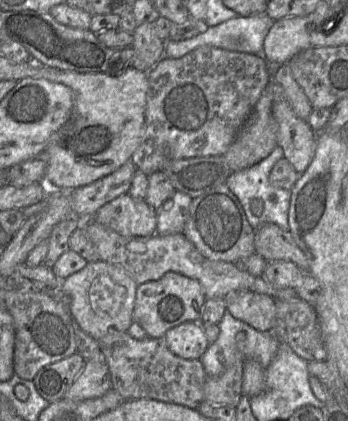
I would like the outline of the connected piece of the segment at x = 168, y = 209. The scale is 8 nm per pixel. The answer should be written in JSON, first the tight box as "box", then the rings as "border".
{"box":[156,190,192,236],"border":[[[176,190],[157,211],[156,234],[165,236],[183,233],[192,200],[188,194]]]}

